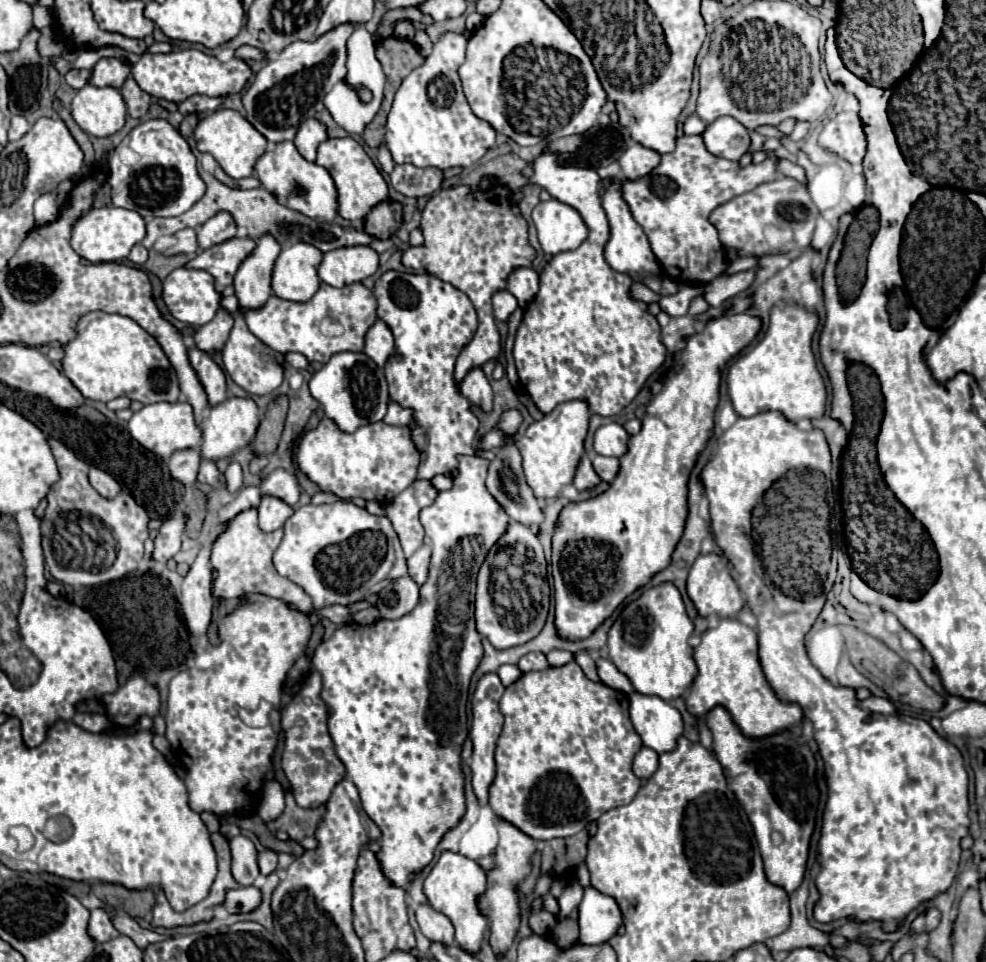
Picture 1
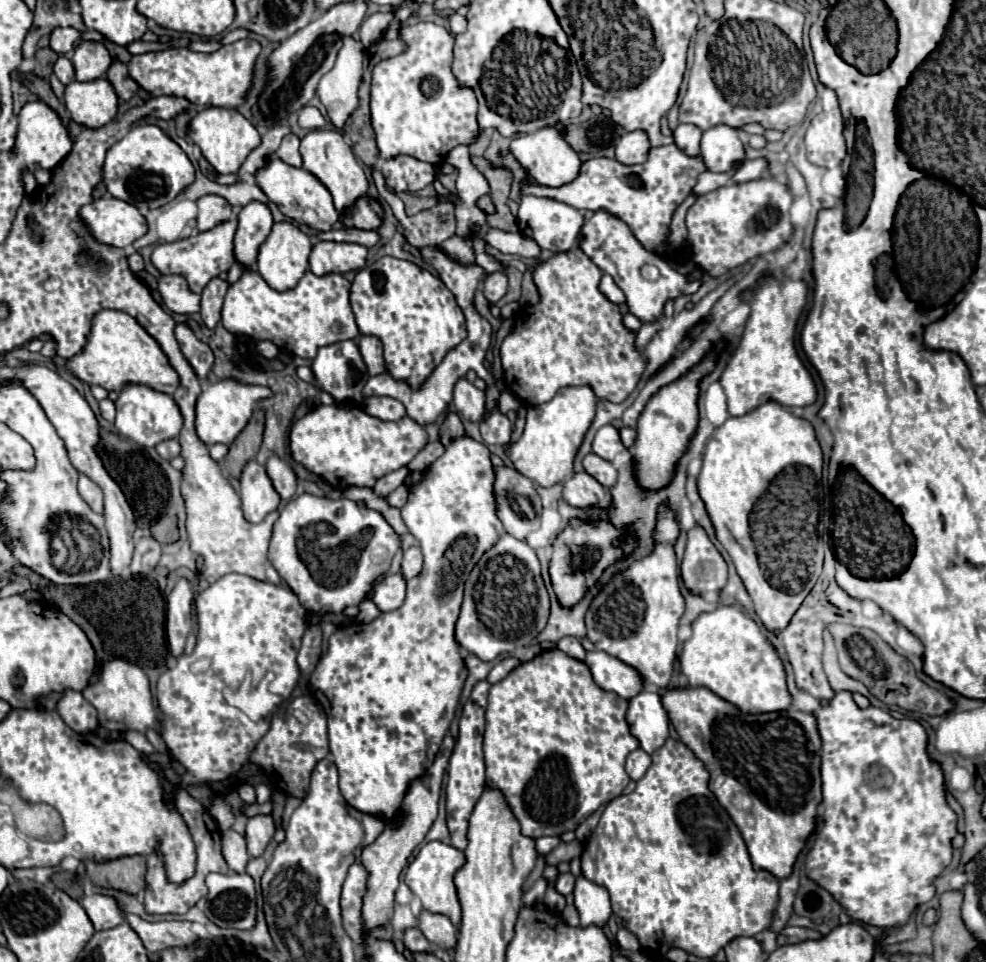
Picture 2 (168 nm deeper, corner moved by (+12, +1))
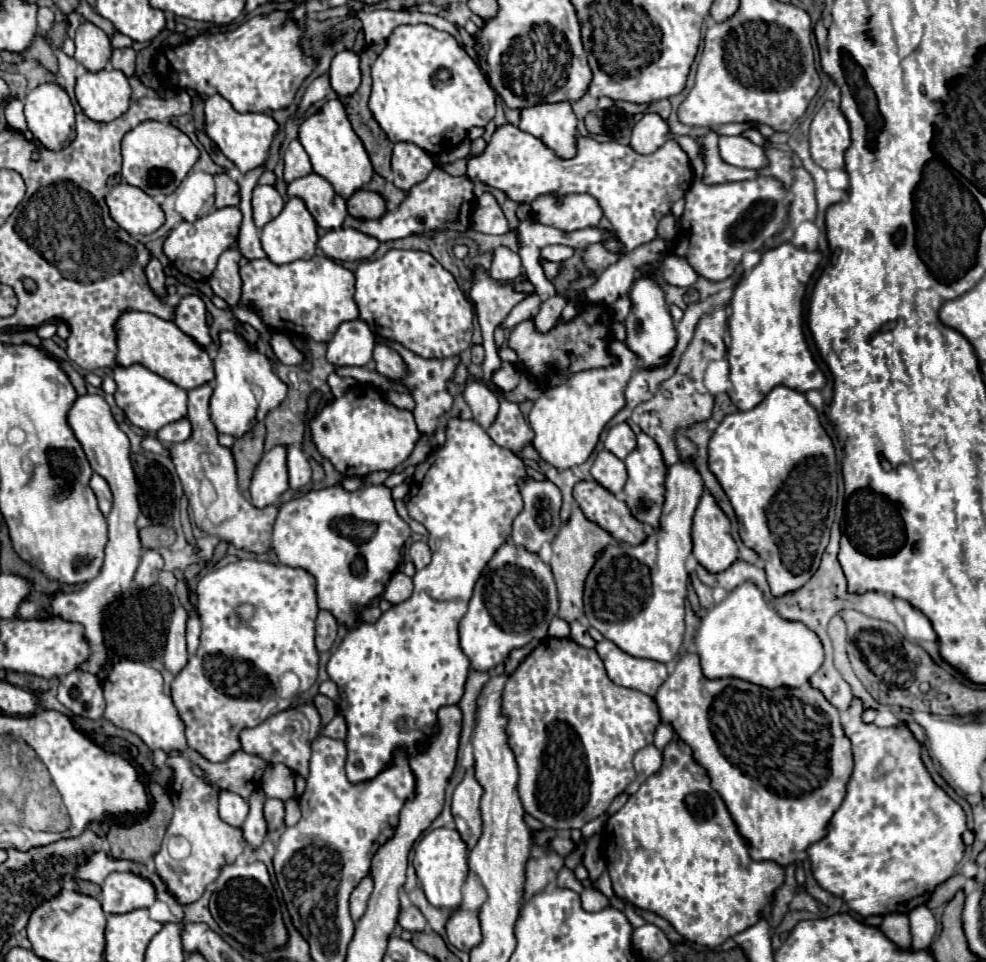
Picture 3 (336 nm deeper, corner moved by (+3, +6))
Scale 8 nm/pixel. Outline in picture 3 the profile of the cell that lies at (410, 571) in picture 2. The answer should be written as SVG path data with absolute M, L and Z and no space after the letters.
M413 542L411 546L411 560L415 564L417 570L425 568L429 562L431 562L431 550L425 542Z

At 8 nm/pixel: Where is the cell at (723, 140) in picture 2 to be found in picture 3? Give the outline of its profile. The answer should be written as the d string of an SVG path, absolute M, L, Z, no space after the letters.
M719 136L719 154L723 162L739 168L761 170L767 164L763 148L745 136Z

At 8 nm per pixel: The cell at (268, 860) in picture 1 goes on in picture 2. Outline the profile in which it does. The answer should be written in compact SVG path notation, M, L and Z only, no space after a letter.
M256 815L248 819L246 825L246 843L248 843L248 853L250 857L260 857L272 839L276 827L272 815Z

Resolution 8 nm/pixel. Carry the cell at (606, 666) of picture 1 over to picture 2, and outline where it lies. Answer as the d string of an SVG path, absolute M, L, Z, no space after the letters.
M590 651L584 663L590 667L594 681L604 691L612 691L622 699L636 697L640 691L644 691L642 675L634 667L610 657L608 653Z

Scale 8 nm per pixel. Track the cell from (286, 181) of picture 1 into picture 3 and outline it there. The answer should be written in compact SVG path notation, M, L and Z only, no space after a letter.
M315 172L289 182L287 194L301 198L315 222L325 230L339 228L347 216L345 200L337 196L333 186Z

